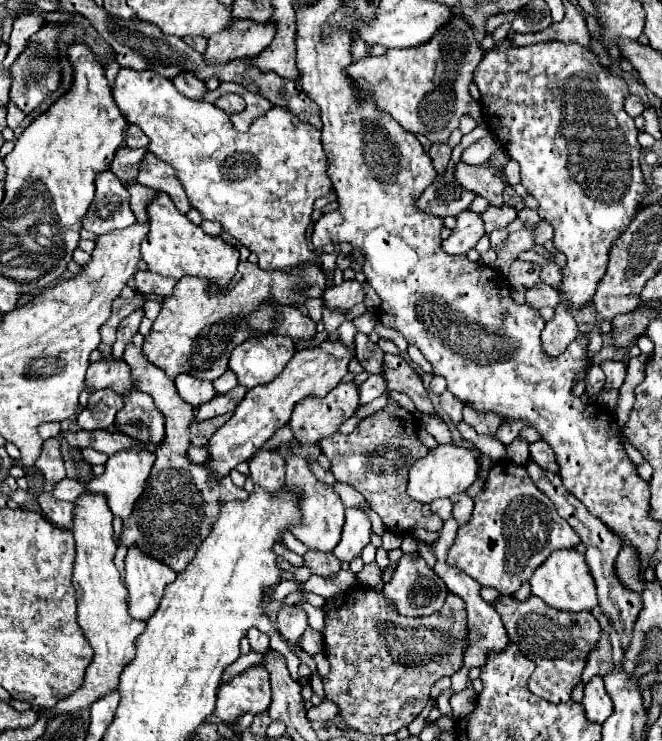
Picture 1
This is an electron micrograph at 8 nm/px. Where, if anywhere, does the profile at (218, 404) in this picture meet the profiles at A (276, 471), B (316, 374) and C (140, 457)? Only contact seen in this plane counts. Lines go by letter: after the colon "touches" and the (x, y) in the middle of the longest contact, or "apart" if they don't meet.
A: apart
B: touches (239, 402)
C: apart

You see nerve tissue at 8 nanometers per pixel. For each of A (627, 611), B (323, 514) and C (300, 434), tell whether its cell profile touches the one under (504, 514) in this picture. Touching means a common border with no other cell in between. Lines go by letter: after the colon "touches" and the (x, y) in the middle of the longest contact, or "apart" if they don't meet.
A: touches (553, 503)
B: apart
C: apart

